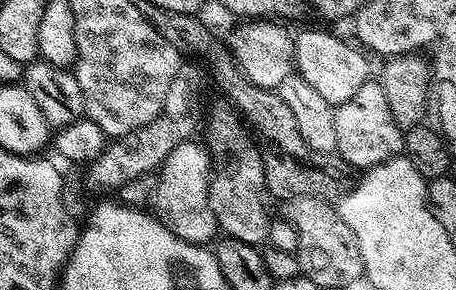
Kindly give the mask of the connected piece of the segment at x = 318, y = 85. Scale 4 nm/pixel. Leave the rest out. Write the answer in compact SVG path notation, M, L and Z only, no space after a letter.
M310 27L299 35L295 34L292 39L292 54L297 74L302 75L304 81L308 81L308 85L312 85L331 105L340 104L350 97L368 77L367 52L361 46L351 43L330 31L321 31L318 27Z

